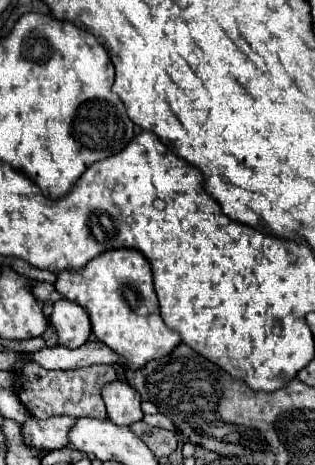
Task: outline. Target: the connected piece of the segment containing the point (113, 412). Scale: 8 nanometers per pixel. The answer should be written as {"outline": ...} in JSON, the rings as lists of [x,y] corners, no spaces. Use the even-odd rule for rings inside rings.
{"outline":[[[126,381],[106,383],[102,387],[102,399],[108,409],[108,419],[116,425],[130,425],[142,419],[140,395]]]}

